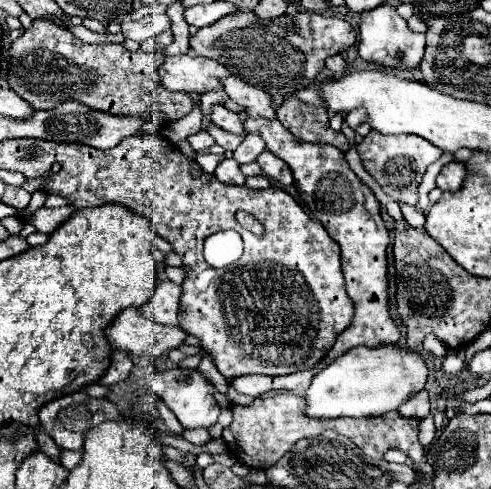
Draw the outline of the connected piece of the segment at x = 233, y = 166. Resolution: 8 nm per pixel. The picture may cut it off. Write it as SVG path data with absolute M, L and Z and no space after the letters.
M231 158L231 160L223 160L217 164L215 168L215 176L223 182L223 184L233 184L233 186L243 186L245 184L245 176L239 170L239 164Z

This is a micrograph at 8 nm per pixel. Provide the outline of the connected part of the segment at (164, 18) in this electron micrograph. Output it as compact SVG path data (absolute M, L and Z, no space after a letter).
M149 14L141 20L125 22L123 24L123 36L137 40L137 42L145 42L145 40L155 38L157 34L161 34L169 28L171 28L171 20L167 14Z

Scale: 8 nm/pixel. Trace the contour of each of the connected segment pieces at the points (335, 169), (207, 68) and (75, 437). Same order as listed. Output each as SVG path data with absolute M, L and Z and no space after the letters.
M277 118L273 120L251 120L245 122L247 134L259 134L267 150L285 160L293 172L293 184L305 202L305 206L311 210L311 214L325 226L329 236L339 244L341 248L341 268L345 276L347 294L355 304L355 314L351 324L339 334L333 348L327 352L327 356L311 370L295 372L291 376L239 376L239 380L233 380L233 388L241 394L247 394L251 398L259 398L265 392L271 390L285 390L285 392L297 392L303 394L313 376L331 364L337 356L345 354L347 350L355 346L377 346L377 344L397 344L401 338L401 332L397 324L393 322L389 314L389 280L387 280L387 256L385 250L389 246L389 232L385 228L385 222L381 218L381 204L377 202L375 194L355 176L355 172L349 168L345 156L335 146L325 144L309 144L297 140Z
M193 54L169 56L159 68L161 82L167 90L173 92L211 92L223 90L221 80L231 72L211 58L201 58Z
M75 392L71 396L61 396L59 400L53 400L53 402L45 404L39 410L39 420L41 420L41 426L45 428L45 432L57 444L57 448L61 448L61 450L81 450L83 444L85 444L85 432L87 430L91 430L91 428L107 422L107 420L119 422L121 414L119 414L117 406L107 398L97 400L97 398L87 396L85 392Z

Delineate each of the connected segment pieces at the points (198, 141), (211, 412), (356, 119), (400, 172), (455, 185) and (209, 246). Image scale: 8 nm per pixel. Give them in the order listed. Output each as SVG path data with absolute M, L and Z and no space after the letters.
M203 130L203 132L199 132L199 134L189 136L189 144L193 146L193 150L195 150L195 152L201 152L201 150L205 150L205 148L213 146L213 144L215 144L215 140L213 140L213 138Z
M171 368L165 372L153 372L145 376L145 382L155 394L159 394L165 400L165 404L173 410L183 428L209 428L217 422L221 414L221 408L213 398L215 386L197 368Z
M359 107L357 109L352 110L346 116L346 122L353 128L354 130L357 128L359 124L367 120L367 112L363 107Z
M369 132L361 144L357 144L357 152L363 168L381 184L383 192L389 194L397 202L417 204L417 186L425 174L425 168L435 162L443 152L415 134L399 134L385 136L379 132Z
M451 162L447 166L443 166L443 170L437 176L437 188L441 188L443 192L455 192L461 188L465 180L465 166L461 162Z
M235 230L213 234L205 240L205 262L211 268L229 266L243 254L243 240Z

